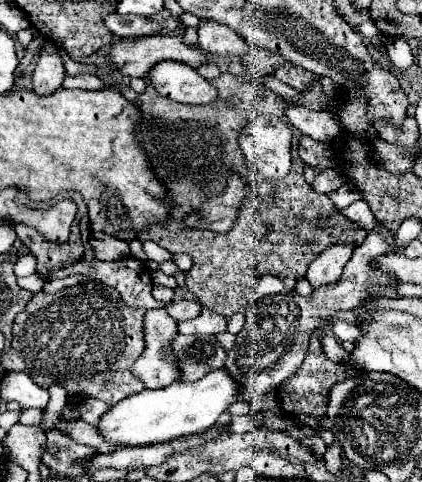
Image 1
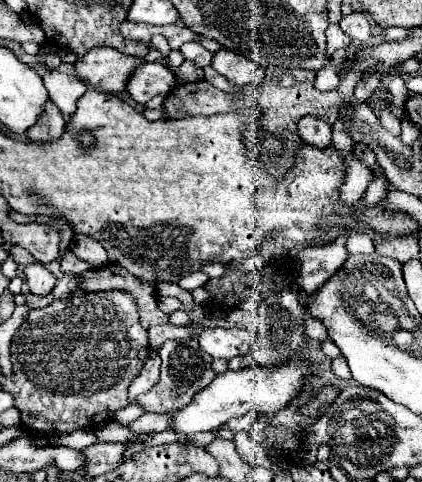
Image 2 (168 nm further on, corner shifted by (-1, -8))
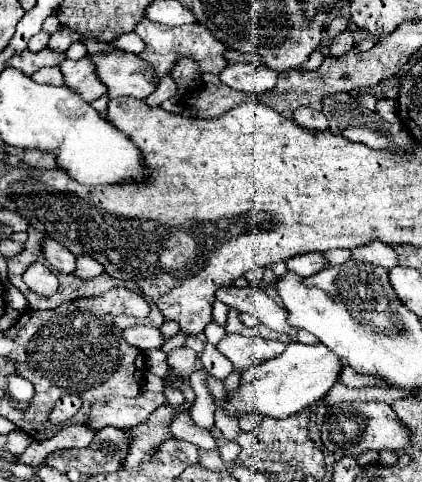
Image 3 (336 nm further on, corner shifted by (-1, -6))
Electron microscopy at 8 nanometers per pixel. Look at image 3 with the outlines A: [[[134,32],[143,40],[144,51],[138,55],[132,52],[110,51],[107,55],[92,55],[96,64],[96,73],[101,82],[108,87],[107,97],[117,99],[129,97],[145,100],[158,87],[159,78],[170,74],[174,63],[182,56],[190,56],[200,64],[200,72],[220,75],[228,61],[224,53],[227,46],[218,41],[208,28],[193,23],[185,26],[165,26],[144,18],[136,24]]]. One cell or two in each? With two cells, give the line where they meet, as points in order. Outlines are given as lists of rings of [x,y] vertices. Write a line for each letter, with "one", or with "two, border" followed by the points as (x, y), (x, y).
A: two, border (139, 57), (146, 59), (152, 64), (155, 76), (158, 79)

